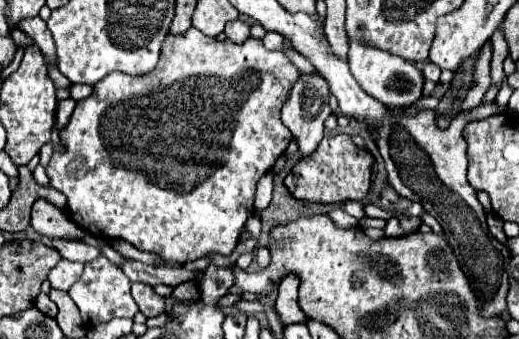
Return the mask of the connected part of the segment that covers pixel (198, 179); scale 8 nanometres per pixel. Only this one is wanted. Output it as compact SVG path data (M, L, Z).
M189 28L181 36L169 34L163 42L163 52L157 68L141 78L127 76L121 72L111 72L103 80L99 80L93 88L93 94L85 100L79 100L75 106L75 112L69 120L69 126L61 130L61 142L65 144L65 152L53 152L47 170L47 176L51 180L51 186L57 188L61 194L67 196L67 212L75 224L79 224L85 232L91 232L97 238L115 238L115 240L127 240L139 250L155 252L163 260L171 262L187 262L203 258L207 252L219 252L219 254L231 254L235 244L239 242L239 234L245 228L245 222L249 216L255 214L255 186L257 180L269 172L275 164L275 160L287 150L289 142L293 140L289 128L281 122L281 108L287 102L287 96L291 88L295 86L295 80L299 80L301 72L295 68L295 64L287 58L285 52L271 52L263 46L261 40L249 38L243 44L235 42L219 42L215 38L203 36L197 28Z

